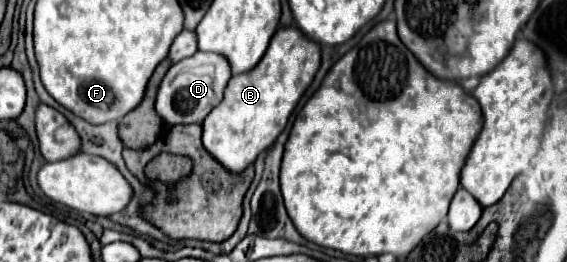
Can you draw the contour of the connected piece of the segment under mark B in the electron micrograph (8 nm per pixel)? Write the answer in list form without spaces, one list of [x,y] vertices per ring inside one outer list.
[[[296,27],[278,29],[268,45],[264,59],[258,67],[248,73],[230,79],[224,101],[214,107],[208,119],[202,123],[204,149],[218,161],[226,171],[242,173],[256,157],[268,151],[278,135],[284,131],[294,107],[312,83],[320,67],[320,47],[304,39]]]

